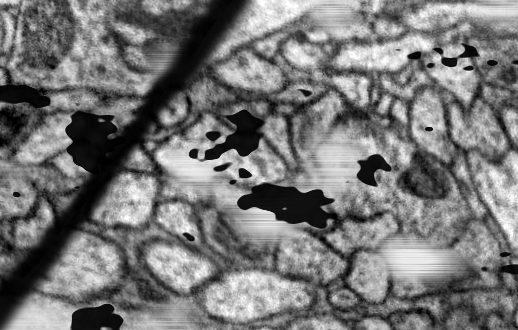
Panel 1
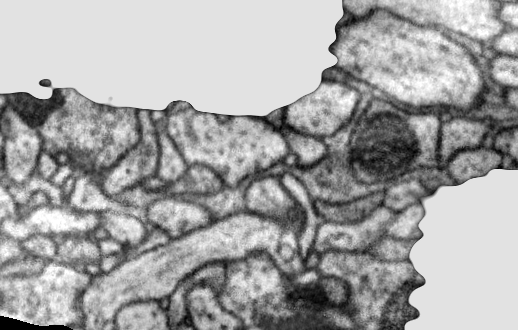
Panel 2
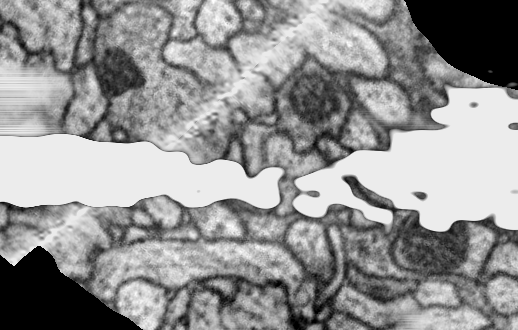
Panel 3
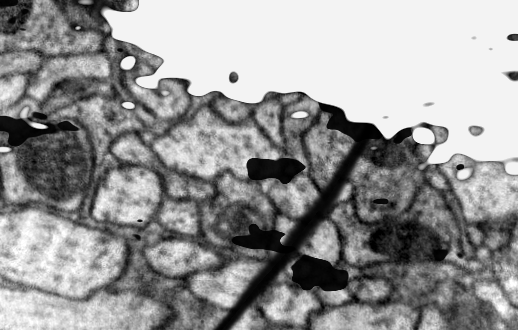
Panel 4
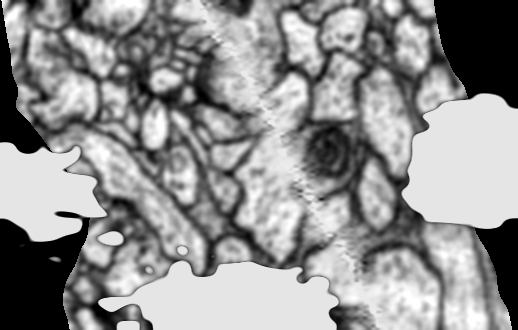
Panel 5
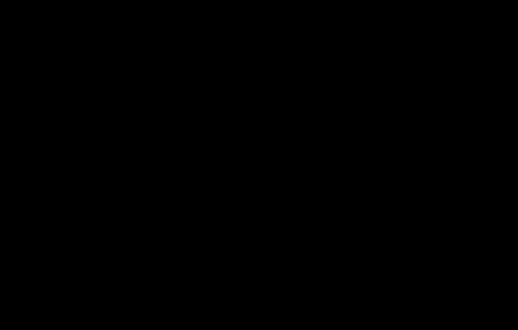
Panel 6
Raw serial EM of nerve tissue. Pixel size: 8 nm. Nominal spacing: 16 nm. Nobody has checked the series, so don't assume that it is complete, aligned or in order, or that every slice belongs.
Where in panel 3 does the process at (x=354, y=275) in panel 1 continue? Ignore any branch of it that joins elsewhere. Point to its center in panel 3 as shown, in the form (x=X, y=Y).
(x=217, y=19)

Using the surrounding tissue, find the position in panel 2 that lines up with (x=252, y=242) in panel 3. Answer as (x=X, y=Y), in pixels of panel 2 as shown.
(x=218, y=222)

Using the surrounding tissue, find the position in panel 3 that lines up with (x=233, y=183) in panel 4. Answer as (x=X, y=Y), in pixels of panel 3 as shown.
(x=298, y=137)

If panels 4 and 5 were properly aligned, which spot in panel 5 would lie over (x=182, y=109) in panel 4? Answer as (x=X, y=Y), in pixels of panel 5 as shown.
(x=239, y=240)

